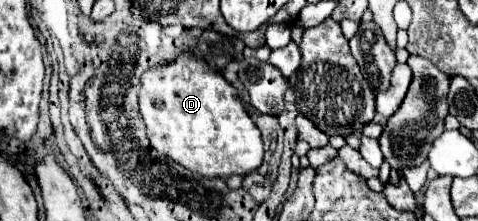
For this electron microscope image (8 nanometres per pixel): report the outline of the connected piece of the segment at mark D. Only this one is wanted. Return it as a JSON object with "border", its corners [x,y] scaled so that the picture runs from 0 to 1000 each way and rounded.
{"border":[[[379,240],[358,294],[299,330],[295,367],[291,493],[308,566],[308,620],[333,692],[425,801],[479,810],[483,792],[521,792],[542,765],[550,719],[546,602],[517,520],[492,394],[475,376],[458,321],[429,294],[429,276],[408,267],[400,240]]]}

